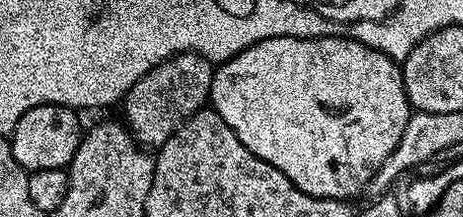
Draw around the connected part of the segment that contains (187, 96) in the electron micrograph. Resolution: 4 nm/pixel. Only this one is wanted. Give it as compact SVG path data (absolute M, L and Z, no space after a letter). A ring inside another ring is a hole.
M180 52L178 56L161 61L147 74L143 74L143 78L131 86L129 95L123 101L124 123L138 145L159 146L167 142L167 138L175 134L175 130L188 116L194 116L199 109L206 107L214 71L214 65L196 52Z

